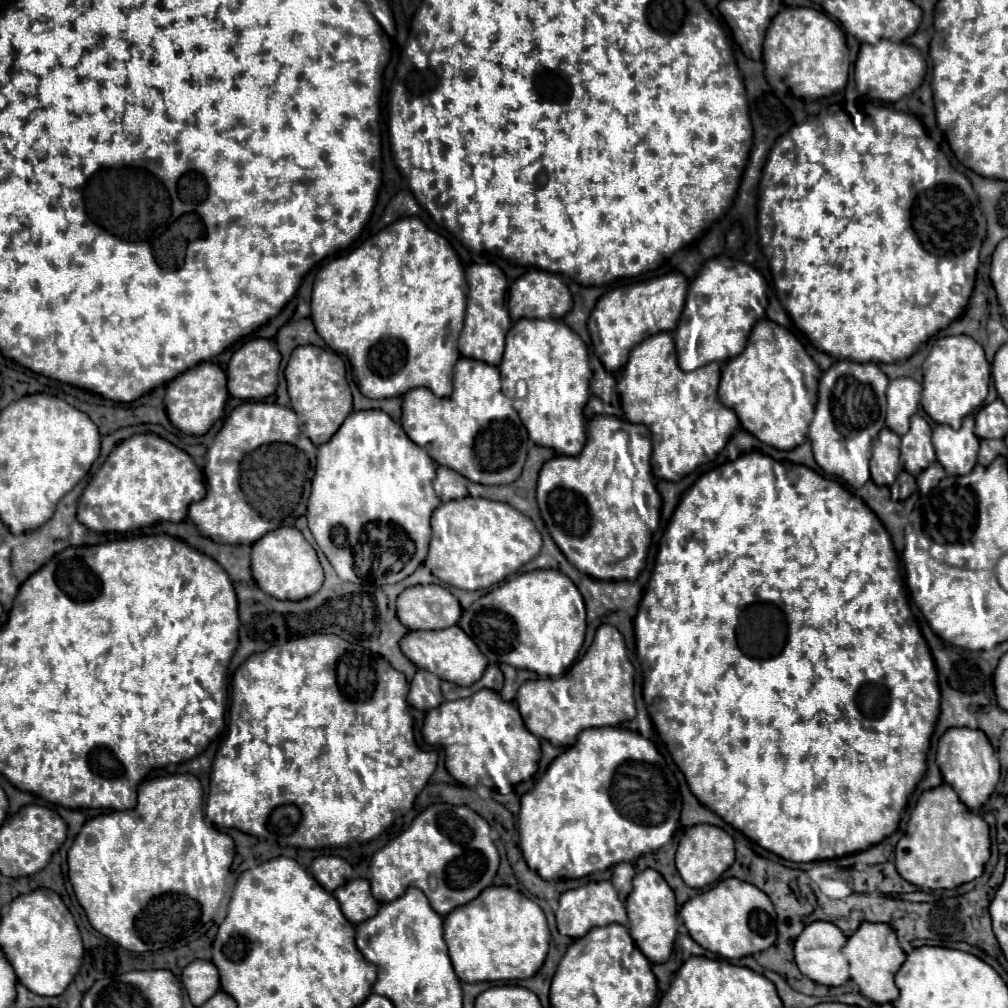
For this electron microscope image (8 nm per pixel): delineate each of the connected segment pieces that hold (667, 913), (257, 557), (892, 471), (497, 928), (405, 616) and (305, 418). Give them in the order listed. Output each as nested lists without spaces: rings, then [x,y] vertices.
[[[646,868],[644,872],[634,876],[632,882],[632,892],[628,894],[626,900],[626,910],[628,910],[628,920],[630,920],[630,934],[636,942],[636,946],[642,950],[642,954],[650,962],[666,962],[674,938],[678,934],[678,912],[676,912],[676,900],[672,888],[666,884],[666,880],[660,876],[660,872]]]
[[[280,526],[252,544],[252,576],[266,594],[280,600],[308,598],[316,594],[324,582],[316,550],[304,540],[302,532],[292,526]]]
[[[882,428],[872,442],[870,477],[878,486],[890,486],[898,476],[900,466],[900,436],[890,428]]]
[[[488,886],[472,904],[454,908],[444,918],[444,940],[462,982],[524,980],[544,964],[550,930],[540,906],[522,892],[508,886]]]
[[[438,584],[412,586],[398,596],[398,618],[408,630],[442,630],[458,624],[462,606]]]
[[[298,346],[284,370],[290,394],[290,406],[300,416],[302,432],[316,444],[324,444],[340,428],[346,416],[352,412],[352,394],[346,380],[344,360],[332,352],[318,346]]]

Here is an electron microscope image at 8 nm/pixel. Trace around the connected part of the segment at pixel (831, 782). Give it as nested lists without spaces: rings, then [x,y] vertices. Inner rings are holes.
[[[756,452],[716,466],[700,476],[674,510],[670,526],[662,536],[648,590],[634,618],[636,652],[643,673],[642,695],[662,742],[684,772],[692,794],[706,808],[784,860],[814,862],[840,858],[882,842],[898,828],[908,796],[926,772],[926,752],[940,712],[936,666],[911,611],[902,614],[904,610],[900,610],[900,604],[906,604],[908,598],[898,574],[898,558],[890,534],[876,514],[838,482],[802,464],[790,462],[784,466],[774,462],[772,476],[768,474],[768,486],[772,480],[772,488],[766,490],[760,488],[760,476],[756,472],[760,472],[760,454]]]

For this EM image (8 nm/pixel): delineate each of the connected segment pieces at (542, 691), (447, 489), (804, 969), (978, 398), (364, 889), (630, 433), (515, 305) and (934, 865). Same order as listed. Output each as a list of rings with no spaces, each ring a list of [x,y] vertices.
[[[602,624],[582,660],[575,662],[562,676],[524,682],[516,694],[516,706],[526,728],[534,736],[540,736],[552,742],[552,746],[560,748],[572,746],[578,732],[584,728],[618,726],[626,720],[632,720],[636,716],[634,667],[628,660],[626,644],[622,650],[622,634],[614,626]]]
[[[444,466],[436,468],[434,490],[442,502],[464,498],[468,494],[466,484],[468,484],[468,480],[464,476],[460,476],[458,472],[452,472],[452,468],[444,468]]]
[[[812,922],[804,928],[804,932],[796,938],[794,942],[794,958],[800,968],[800,972],[824,986],[840,986],[844,984],[850,974],[848,974],[848,964],[842,954],[842,946],[846,944],[846,936],[836,928],[832,922]]]
[[[946,336],[938,338],[924,362],[922,380],[922,408],[926,414],[938,422],[958,428],[962,418],[980,408],[988,396],[990,384],[990,364],[984,356],[982,346],[970,336]]]
[[[354,878],[348,884],[340,886],[334,896],[340,902],[340,908],[344,916],[352,924],[360,924],[368,918],[372,918],[378,910],[378,902],[370,892],[370,884],[366,878]]]
[[[596,414],[586,428],[586,446],[578,456],[554,456],[538,476],[536,500],[548,532],[570,564],[596,580],[634,582],[644,568],[652,534],[658,530],[662,500],[652,476],[652,438],[644,424],[630,424],[616,416]]]
[[[528,270],[518,280],[512,282],[510,292],[508,292],[508,310],[510,310],[510,316],[514,322],[520,318],[560,320],[572,310],[572,294],[560,274],[552,274],[546,270]]]
[[[940,784],[920,794],[906,834],[898,840],[894,854],[896,870],[910,884],[930,890],[954,888],[982,876],[984,864],[990,858],[988,824],[956,796],[950,784]]]

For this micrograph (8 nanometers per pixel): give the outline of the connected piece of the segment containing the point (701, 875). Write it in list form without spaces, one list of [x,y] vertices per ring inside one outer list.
[[[698,824],[686,828],[684,838],[680,840],[676,852],[676,868],[682,874],[682,880],[692,888],[704,888],[716,882],[730,866],[734,864],[734,840],[722,828],[712,824]]]

